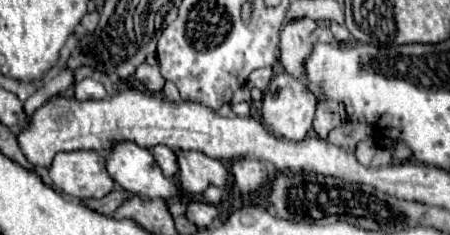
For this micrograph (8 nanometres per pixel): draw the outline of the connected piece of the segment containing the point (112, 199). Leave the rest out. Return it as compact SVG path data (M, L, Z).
M115 189L115 191L111 191L109 195L105 195L105 197L101 197L101 199L85 199L83 205L87 205L89 209L93 209L93 211L105 215L105 217L113 217L113 211L115 211L127 197L129 197L129 195L127 195L125 191Z

